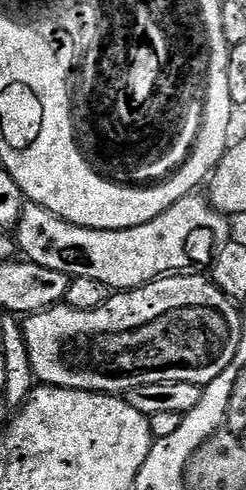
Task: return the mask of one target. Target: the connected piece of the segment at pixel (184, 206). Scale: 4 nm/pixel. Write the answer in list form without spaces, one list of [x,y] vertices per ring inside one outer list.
[[[195,192],[189,194],[186,198],[181,198],[176,204],[172,204],[172,208],[168,208],[160,216],[156,216],[148,224],[140,224],[136,228],[124,228],[123,230],[93,230],[92,228],[84,228],[72,224],[68,220],[64,220],[60,216],[56,216],[52,212],[48,212],[42,206],[35,206],[33,204],[27,205],[25,214],[22,215],[21,222],[16,227],[16,235],[18,234],[18,242],[26,249],[24,254],[25,261],[35,262],[44,268],[52,268],[52,272],[64,272],[73,280],[76,278],[88,278],[90,280],[100,280],[102,284],[110,287],[111,291],[121,292],[124,290],[135,290],[137,286],[147,286],[149,282],[154,281],[155,278],[165,278],[169,275],[179,272],[190,272],[195,268],[202,268],[198,266],[209,267],[213,263],[216,251],[223,245],[226,234],[226,222],[228,222],[227,215],[221,214],[215,209],[213,205],[205,197],[201,198],[201,193]]]

